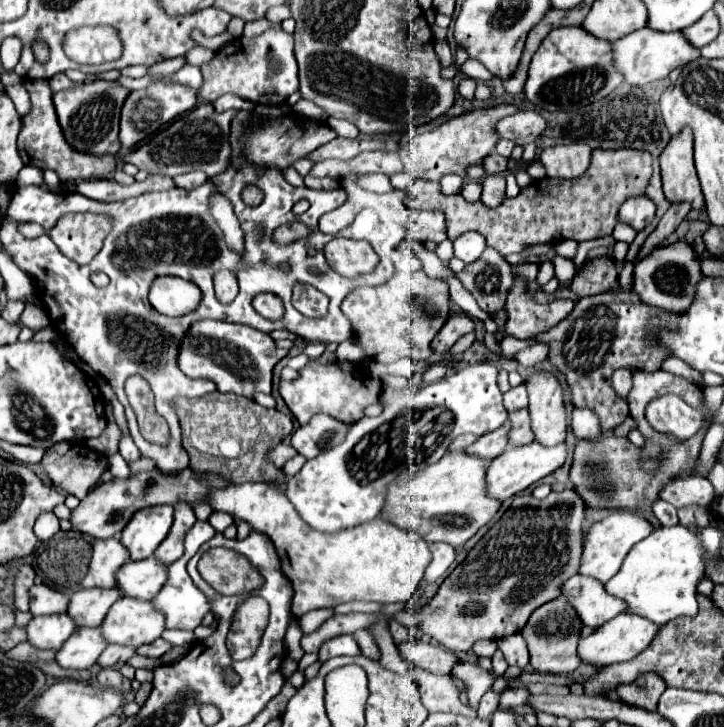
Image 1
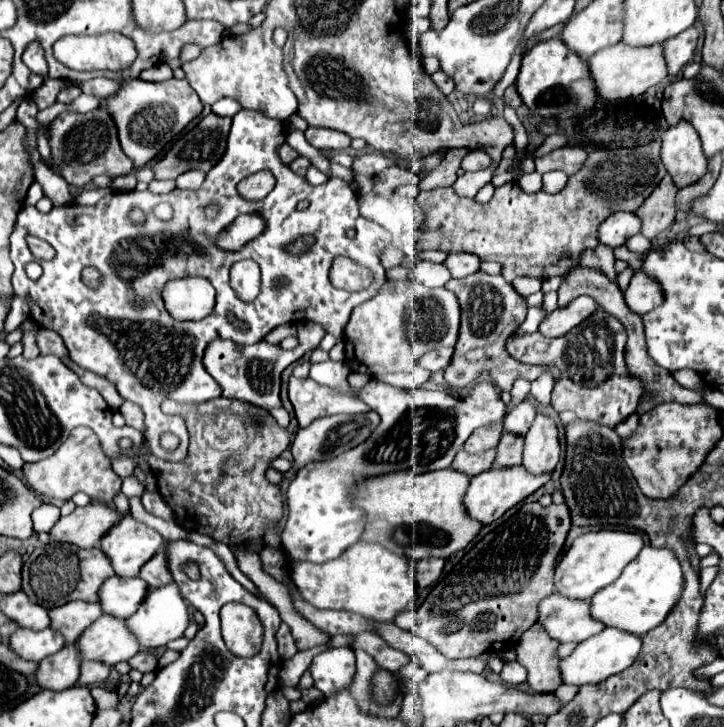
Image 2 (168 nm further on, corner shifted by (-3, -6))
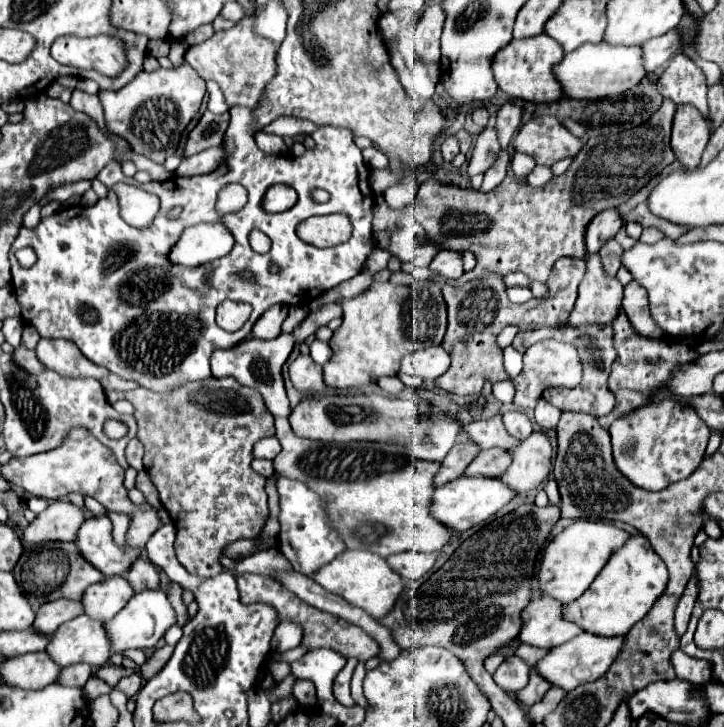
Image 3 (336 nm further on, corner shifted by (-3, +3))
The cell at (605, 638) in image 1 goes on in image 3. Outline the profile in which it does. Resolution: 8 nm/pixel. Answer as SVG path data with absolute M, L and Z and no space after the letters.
M579 633L575 639L569 639L567 643L553 647L543 659L539 659L535 663L535 671L553 687L559 687L563 691L573 691L581 683L591 683L603 677L605 671L615 661L615 657L619 655L621 645L623 637L601 637L593 633Z

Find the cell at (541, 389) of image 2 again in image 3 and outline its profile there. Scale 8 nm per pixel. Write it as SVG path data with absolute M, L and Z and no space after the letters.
M539 399L539 405L535 407L535 423L541 427L541 431L555 429L559 423L559 417L561 417L561 411L557 407L553 407L545 399Z

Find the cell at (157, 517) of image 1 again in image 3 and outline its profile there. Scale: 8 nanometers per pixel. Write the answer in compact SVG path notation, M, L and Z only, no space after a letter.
M93 517L79 527L79 535L73 541L87 563L99 569L105 577L121 575L141 555L131 547L117 547L111 537L111 521L107 517Z

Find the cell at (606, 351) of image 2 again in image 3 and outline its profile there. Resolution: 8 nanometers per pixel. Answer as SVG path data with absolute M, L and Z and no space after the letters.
M581 325L581 327L563 327L563 329L545 327L545 329L535 329L535 331L519 331L513 339L513 347L519 353L525 353L529 345L537 343L537 339L559 339L563 343L573 343L585 363L585 377L583 377L581 385L573 387L573 389L547 389L547 391L543 391L543 397L561 411L579 411L579 413L589 413L589 415L601 417L601 415L607 415L611 411L611 407L615 405L615 397L607 389L609 367L615 359L611 335L613 335L611 325Z

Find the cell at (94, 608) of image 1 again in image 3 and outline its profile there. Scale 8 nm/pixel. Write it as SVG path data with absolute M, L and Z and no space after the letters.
M57 599L51 603L43 603L37 609L37 617L33 627L41 633L55 633L59 625L65 621L71 621L83 613L83 605L79 601L69 601L69 599Z

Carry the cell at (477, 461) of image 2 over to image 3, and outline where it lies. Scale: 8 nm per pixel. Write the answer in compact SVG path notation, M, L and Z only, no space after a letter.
M457 441L453 445L453 449L449 451L449 455L445 457L445 461L441 463L441 469L435 475L435 485L445 485L445 483L461 477L477 453L479 453L477 445Z

